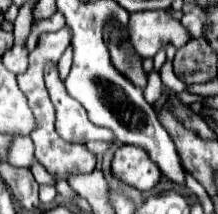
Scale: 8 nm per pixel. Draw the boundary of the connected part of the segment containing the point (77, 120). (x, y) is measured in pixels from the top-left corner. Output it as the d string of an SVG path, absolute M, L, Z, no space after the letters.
M46 63L44 79L50 93L50 99L56 107L56 129L62 139L70 143L86 143L86 139L108 139L116 141L114 133L106 127L94 125L88 117L84 107L68 95L62 79L58 77L58 67L54 63Z

